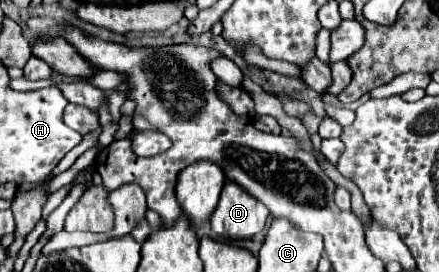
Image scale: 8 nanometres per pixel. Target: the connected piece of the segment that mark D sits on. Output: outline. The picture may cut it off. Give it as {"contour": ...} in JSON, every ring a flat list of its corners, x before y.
{"contour":[[228,181,214,215,210,215,210,225,212,233,222,239,250,239,264,229,268,215,270,211,262,201,254,199,238,183]]}

